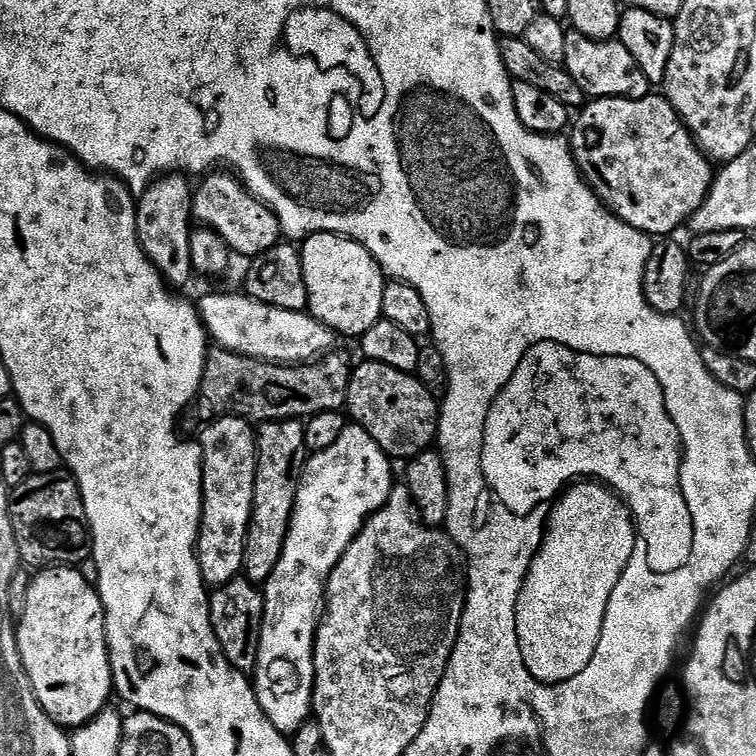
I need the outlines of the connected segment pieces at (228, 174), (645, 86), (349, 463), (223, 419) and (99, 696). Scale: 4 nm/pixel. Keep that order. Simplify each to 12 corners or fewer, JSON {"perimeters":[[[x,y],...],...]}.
{"perimeters":[[[231,171],[205,175],[192,218],[237,257],[281,243],[280,223]],[[566,31],[563,67],[585,97],[649,95],[619,39]],[[355,422],[309,455],[262,585],[256,697],[279,732],[313,715],[328,579],[390,498]],[[241,416],[198,437],[204,513],[198,555],[209,589],[244,571],[256,438]],[[72,566],[32,576],[16,624],[55,724],[113,699],[104,607]]]}

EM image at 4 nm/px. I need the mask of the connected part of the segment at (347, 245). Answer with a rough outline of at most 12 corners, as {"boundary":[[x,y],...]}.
{"boundary":[[358,240],[300,248],[307,311],[341,337],[382,318],[386,273]]}

